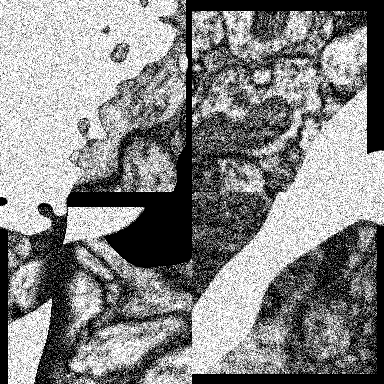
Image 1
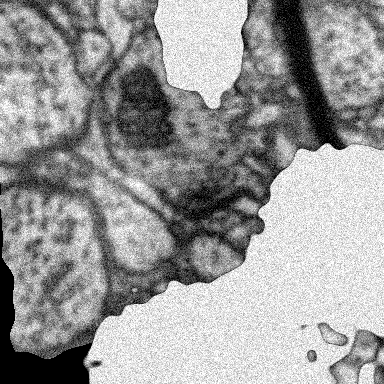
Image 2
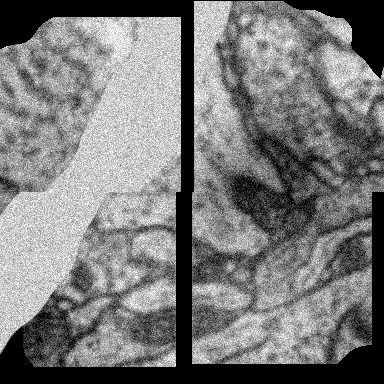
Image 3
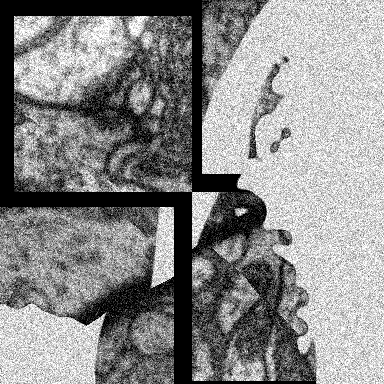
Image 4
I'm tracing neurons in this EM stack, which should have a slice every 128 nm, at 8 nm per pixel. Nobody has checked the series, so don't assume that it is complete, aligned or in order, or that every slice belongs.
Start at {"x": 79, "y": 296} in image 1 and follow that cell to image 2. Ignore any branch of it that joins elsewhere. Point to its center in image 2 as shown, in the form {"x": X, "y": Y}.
{"x": 116, "y": 29}

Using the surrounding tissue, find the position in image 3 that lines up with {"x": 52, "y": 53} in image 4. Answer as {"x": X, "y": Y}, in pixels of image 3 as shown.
{"x": 360, "y": 70}

